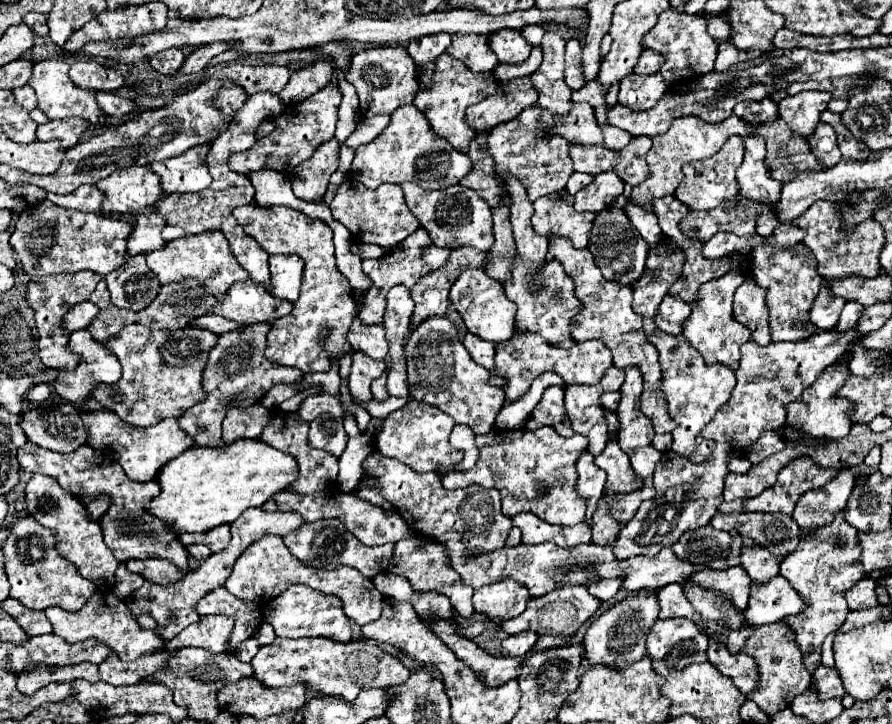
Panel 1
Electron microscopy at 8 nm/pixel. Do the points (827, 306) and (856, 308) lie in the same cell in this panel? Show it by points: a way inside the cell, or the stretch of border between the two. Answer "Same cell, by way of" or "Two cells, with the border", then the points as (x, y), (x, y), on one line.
Two cells, with the border (835, 328), (835, 325), (837, 325), (838, 323), (838, 318), (842, 313), (843, 307), (845, 306), (846, 300)

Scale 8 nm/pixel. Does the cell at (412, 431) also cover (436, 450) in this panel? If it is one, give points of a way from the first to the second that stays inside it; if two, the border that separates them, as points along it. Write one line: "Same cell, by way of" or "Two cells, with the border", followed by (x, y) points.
Same cell, by way of (422, 445)

